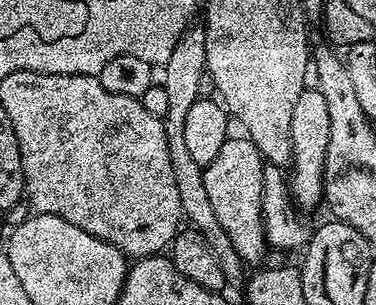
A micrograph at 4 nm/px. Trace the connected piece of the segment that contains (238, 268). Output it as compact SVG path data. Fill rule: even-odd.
M192 22L191 26L185 29L185 33L177 41L173 49L173 57L161 71L161 86L165 89L165 94L169 97L169 113L165 113L163 118L163 128L165 129L165 141L169 141L169 161L173 161L173 177L177 180L177 193L181 193L181 209L183 219L186 220L194 230L205 237L209 249L213 249L213 257L221 265L221 273L225 273L228 284L233 288L242 288L245 283L245 264L241 257L237 257L237 249L233 249L233 241L229 241L229 233L221 229L221 221L217 221L217 216L213 213L213 205L209 202L209 196L205 190L205 177L201 165L193 161L193 156L189 154L189 149L185 146L185 116L189 114L189 109L201 98L199 91L205 87L205 76L207 75L207 62L205 61L205 29L202 22Z

